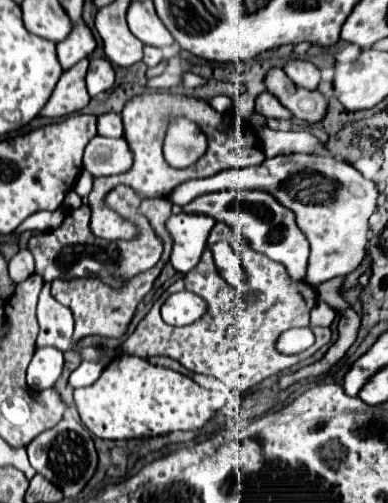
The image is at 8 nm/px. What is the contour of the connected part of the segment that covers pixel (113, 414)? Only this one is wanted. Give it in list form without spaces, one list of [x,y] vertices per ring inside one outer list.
[[[126,353],[112,359],[94,385],[76,389],[74,401],[82,423],[96,437],[108,441],[164,437],[174,431],[198,431],[226,403],[224,397],[202,389],[190,377]]]

